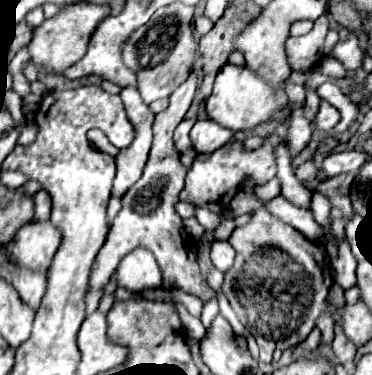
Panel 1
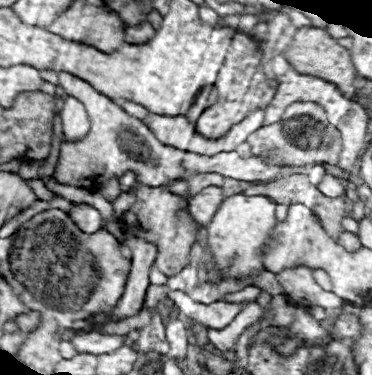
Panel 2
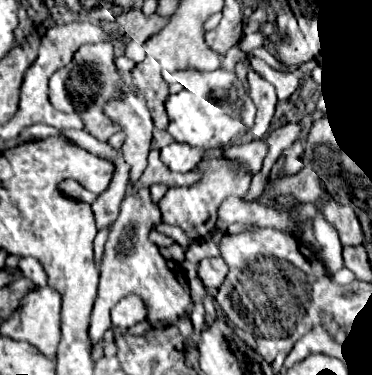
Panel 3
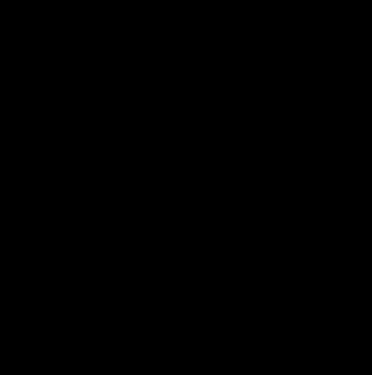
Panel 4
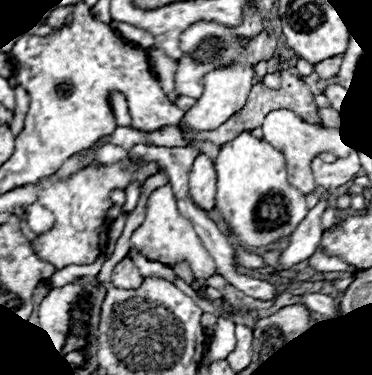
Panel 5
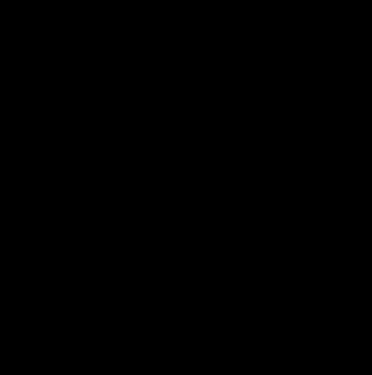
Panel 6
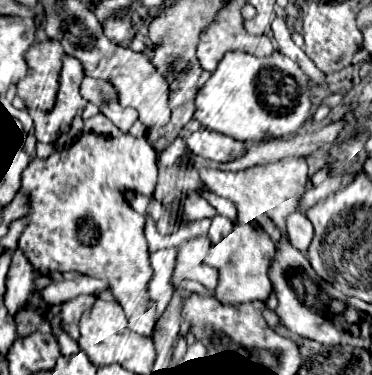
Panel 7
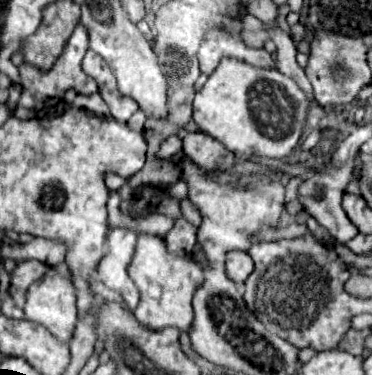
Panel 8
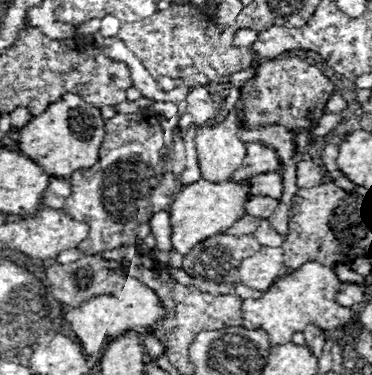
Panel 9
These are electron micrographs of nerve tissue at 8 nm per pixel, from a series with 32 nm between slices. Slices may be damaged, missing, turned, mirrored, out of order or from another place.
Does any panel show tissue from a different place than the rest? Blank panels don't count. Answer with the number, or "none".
9

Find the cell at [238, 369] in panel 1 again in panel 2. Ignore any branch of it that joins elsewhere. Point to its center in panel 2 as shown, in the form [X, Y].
[1, 197]

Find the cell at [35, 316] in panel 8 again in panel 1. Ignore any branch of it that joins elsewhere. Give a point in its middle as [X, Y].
[25, 263]

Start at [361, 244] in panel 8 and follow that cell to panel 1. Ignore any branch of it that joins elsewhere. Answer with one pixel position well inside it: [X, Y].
[371, 282]

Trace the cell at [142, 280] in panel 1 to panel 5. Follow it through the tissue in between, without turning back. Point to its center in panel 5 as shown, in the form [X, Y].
[40, 220]

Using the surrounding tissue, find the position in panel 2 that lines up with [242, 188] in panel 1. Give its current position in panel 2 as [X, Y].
[155, 245]

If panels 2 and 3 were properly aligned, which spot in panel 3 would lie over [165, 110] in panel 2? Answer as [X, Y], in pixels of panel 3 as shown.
[90, 221]

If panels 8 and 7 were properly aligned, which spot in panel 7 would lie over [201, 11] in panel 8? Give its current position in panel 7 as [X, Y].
[196, 12]

